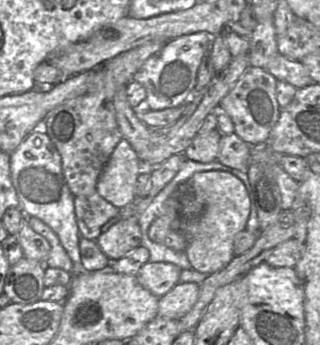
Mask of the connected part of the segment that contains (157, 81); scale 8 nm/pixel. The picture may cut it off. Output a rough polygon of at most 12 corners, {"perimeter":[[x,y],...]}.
{"perimeter":[[196,32],[166,42],[133,80],[142,107],[184,104],[214,36]]}

